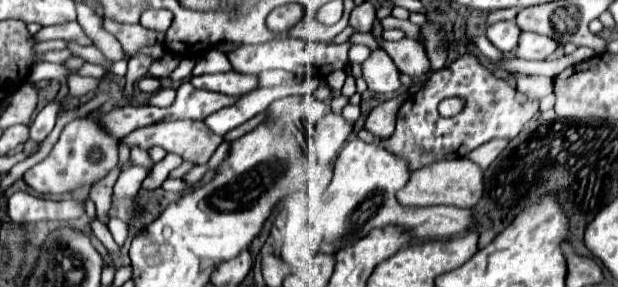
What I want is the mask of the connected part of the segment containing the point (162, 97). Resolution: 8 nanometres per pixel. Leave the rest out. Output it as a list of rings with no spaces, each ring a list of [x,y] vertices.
[[[161,88],[161,90],[155,92],[155,94],[151,96],[151,100],[149,100],[149,104],[153,104],[153,106],[163,106],[163,108],[171,106],[173,102],[175,102],[175,90],[173,90],[173,88]]]

